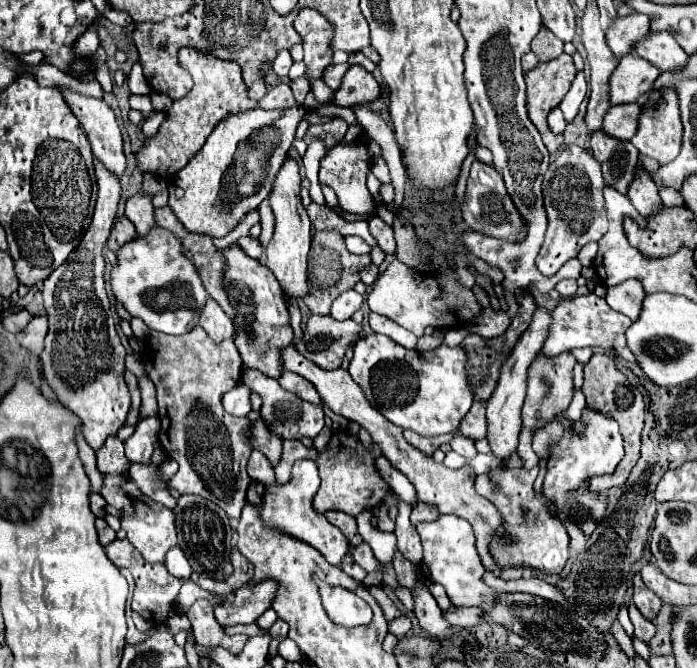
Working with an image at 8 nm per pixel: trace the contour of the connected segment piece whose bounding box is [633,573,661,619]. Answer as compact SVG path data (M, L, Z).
M639 573L633 575L633 601L637 605L637 609L647 617L647 619L655 619L659 609L661 609L661 599L643 585Z

